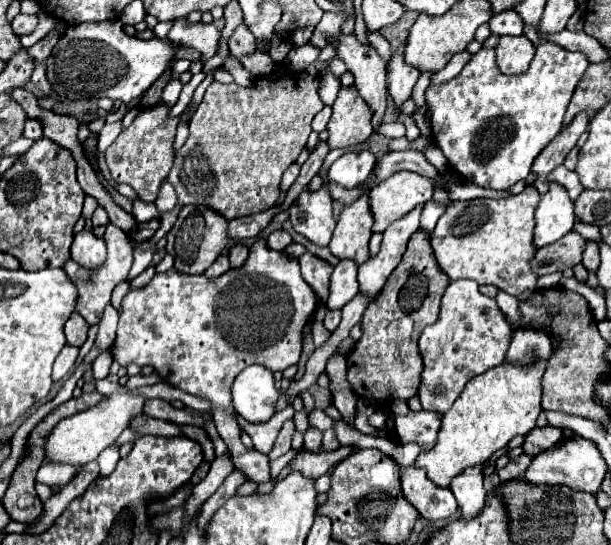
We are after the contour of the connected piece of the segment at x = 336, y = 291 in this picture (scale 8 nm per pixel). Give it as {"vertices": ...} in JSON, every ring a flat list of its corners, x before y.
{"vertices":[[340,260,330,278,330,296,326,300,328,310,340,310,358,294,358,280,356,280,356,264]]}

